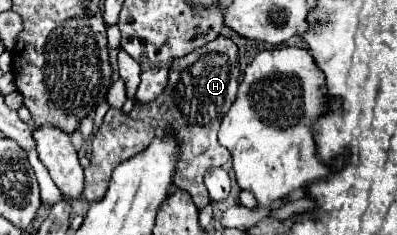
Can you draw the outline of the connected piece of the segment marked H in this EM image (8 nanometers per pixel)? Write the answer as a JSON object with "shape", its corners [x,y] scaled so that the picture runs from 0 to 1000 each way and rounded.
{"shape":[[[544,157],[524,191],[433,260],[423,362],[413,396],[393,413],[393,430],[378,430],[373,447],[338,447],[322,489],[302,464],[277,464],[232,583],[227,702],[212,719],[212,847],[222,864],[252,855],[272,813],[277,745],[292,702],[322,668],[338,668],[343,651],[358,651],[388,583],[438,566],[443,600],[453,609],[453,685],[433,753],[438,787],[458,813],[474,813],[499,898],[509,898],[529,864],[509,770],[514,728],[529,711],[554,711],[579,677],[574,634],[549,609],[549,540],[594,421],[599,328],[599,200],[569,157]]]}

